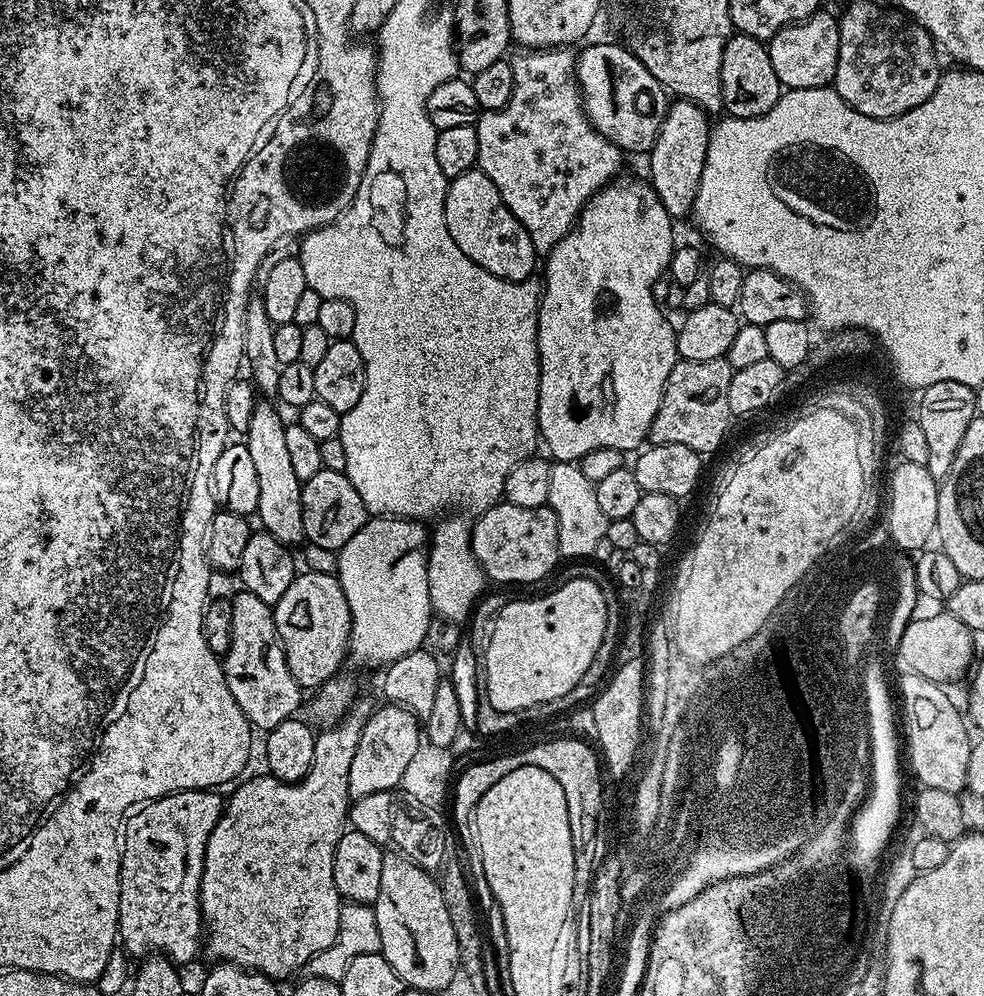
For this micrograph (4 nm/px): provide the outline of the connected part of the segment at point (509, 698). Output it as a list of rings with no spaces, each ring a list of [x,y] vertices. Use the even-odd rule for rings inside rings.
[[[588,580],[568,581],[554,588],[553,592],[536,596],[533,600],[509,599],[508,604],[497,615],[494,634],[491,635],[488,649],[483,654],[489,663],[492,703],[497,708],[516,708],[523,713],[528,706],[553,701],[554,698],[569,693],[574,686],[578,686],[594,660],[594,654],[602,646],[608,622],[603,590]]]

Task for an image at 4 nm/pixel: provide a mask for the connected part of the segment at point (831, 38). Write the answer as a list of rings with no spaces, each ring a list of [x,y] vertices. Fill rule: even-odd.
[[[817,10],[813,16],[797,24],[787,24],[767,41],[770,66],[778,74],[781,85],[789,88],[827,88],[835,81],[838,70],[840,22],[835,15]]]

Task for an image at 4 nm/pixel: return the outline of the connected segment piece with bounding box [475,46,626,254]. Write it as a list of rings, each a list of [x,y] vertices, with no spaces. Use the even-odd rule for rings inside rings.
[[[568,46],[517,51],[517,56],[513,55],[511,57],[512,69],[514,70],[514,94],[510,94],[510,102],[506,102],[506,106],[502,106],[502,110],[481,111],[475,122],[476,133],[478,134],[477,165],[480,171],[486,174],[486,178],[490,178],[490,182],[494,182],[494,186],[498,186],[498,194],[502,194],[502,202],[506,202],[510,214],[514,214],[514,218],[518,218],[518,222],[522,222],[522,226],[530,234],[530,242],[536,248],[537,253],[540,254],[548,253],[551,248],[558,246],[558,242],[562,242],[565,234],[579,220],[580,211],[584,209],[588,199],[595,192],[600,191],[605,184],[609,183],[621,171],[621,169],[619,170],[620,163],[626,160],[625,153],[621,152],[618,146],[610,143],[605,136],[598,134],[598,130],[592,128],[588,117],[584,115],[584,105],[580,103],[580,90],[576,83],[577,53],[572,51],[573,49]]]

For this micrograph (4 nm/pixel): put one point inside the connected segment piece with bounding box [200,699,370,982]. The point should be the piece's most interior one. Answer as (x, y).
(267, 901)

